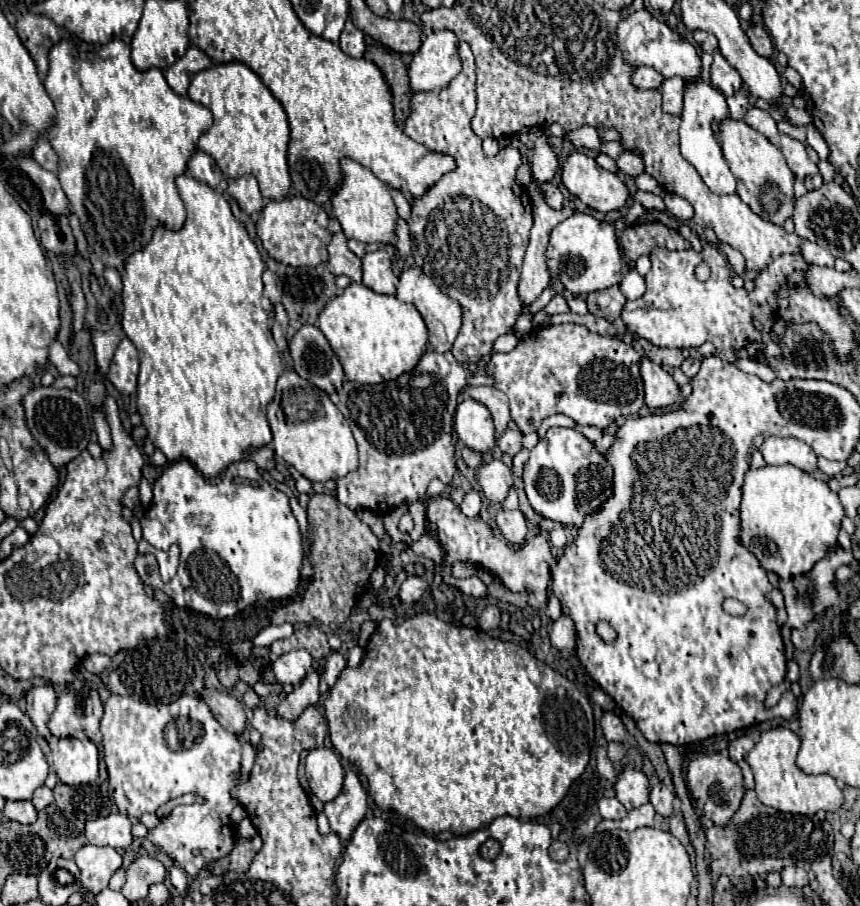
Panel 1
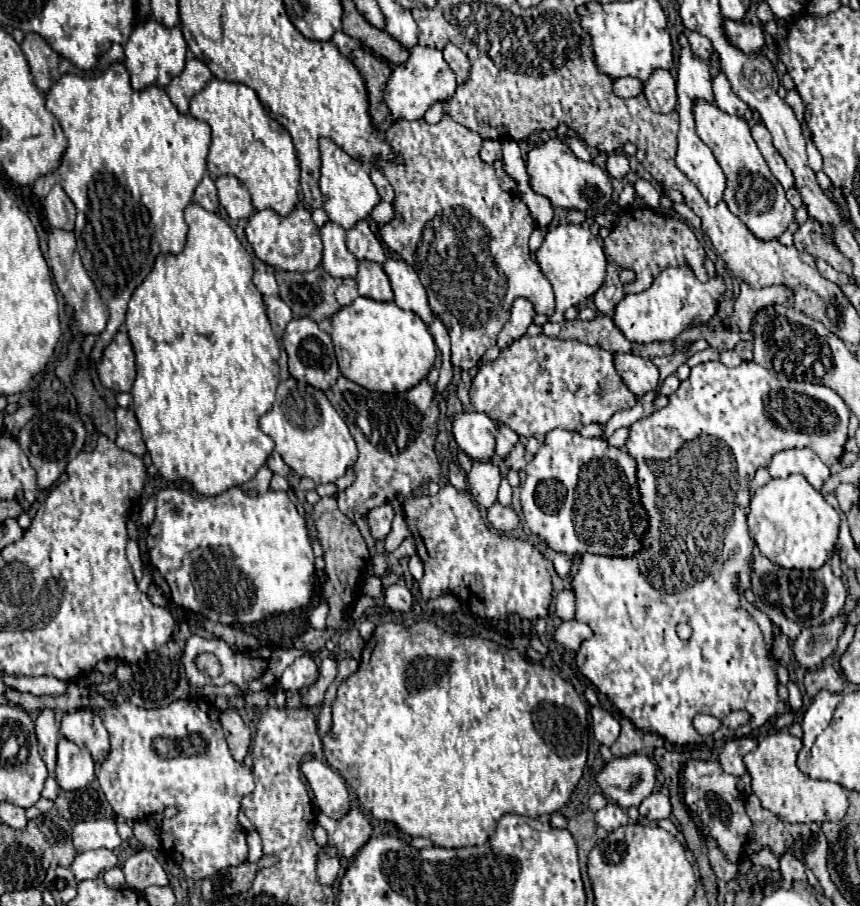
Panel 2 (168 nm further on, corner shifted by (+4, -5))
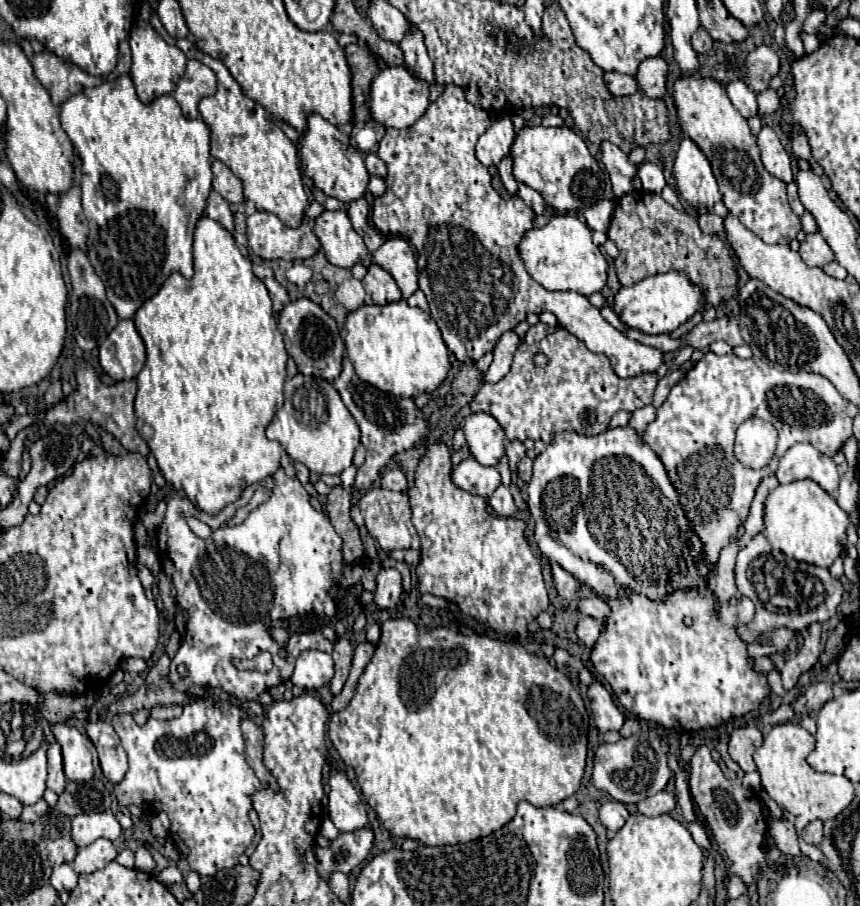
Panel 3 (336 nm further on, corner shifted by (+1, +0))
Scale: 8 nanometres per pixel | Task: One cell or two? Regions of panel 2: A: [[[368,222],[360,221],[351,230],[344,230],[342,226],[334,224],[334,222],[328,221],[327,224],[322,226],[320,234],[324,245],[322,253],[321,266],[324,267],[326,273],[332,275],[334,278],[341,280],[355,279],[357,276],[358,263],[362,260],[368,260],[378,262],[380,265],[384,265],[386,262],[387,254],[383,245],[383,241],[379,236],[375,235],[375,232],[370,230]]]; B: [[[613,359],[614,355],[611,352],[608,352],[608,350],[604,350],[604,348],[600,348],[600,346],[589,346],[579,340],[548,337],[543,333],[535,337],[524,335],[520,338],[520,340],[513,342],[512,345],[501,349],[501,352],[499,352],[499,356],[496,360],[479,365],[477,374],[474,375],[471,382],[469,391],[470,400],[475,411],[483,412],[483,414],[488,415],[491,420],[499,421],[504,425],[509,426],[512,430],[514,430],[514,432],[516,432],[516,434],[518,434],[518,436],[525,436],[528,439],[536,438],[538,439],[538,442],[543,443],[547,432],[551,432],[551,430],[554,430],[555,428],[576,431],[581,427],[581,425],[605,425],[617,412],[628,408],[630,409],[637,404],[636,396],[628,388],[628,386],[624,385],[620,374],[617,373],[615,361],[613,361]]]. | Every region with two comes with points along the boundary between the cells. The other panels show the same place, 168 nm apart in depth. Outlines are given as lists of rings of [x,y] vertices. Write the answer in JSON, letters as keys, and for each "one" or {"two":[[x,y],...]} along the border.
{"A":{"two":[[347,231],[344,241],[345,246],[358,261]]},"B":"one"}

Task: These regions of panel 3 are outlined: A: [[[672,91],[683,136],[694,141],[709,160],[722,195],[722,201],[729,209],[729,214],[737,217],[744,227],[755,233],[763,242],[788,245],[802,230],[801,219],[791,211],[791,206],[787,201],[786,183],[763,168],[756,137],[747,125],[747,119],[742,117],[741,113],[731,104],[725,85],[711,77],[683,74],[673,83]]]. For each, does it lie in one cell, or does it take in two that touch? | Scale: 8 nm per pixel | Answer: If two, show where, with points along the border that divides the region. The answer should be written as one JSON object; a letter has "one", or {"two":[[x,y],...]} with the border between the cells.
{"A":"one"}

